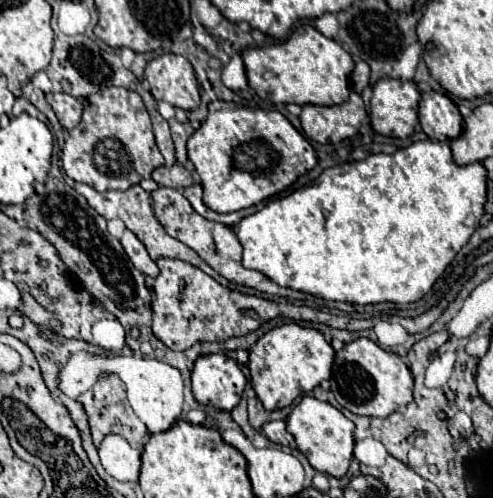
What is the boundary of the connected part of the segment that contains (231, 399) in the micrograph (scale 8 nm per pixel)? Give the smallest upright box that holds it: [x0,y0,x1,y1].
[191,352,247,410]

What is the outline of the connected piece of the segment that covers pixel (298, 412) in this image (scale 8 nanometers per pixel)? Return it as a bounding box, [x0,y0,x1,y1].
[287,396,353,478]

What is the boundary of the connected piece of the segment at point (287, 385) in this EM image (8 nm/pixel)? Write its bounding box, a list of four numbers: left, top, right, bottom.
[249,324,335,410]

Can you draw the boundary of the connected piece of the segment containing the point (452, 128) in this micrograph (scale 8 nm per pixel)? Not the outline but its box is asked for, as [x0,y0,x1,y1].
[419,90,463,140]

